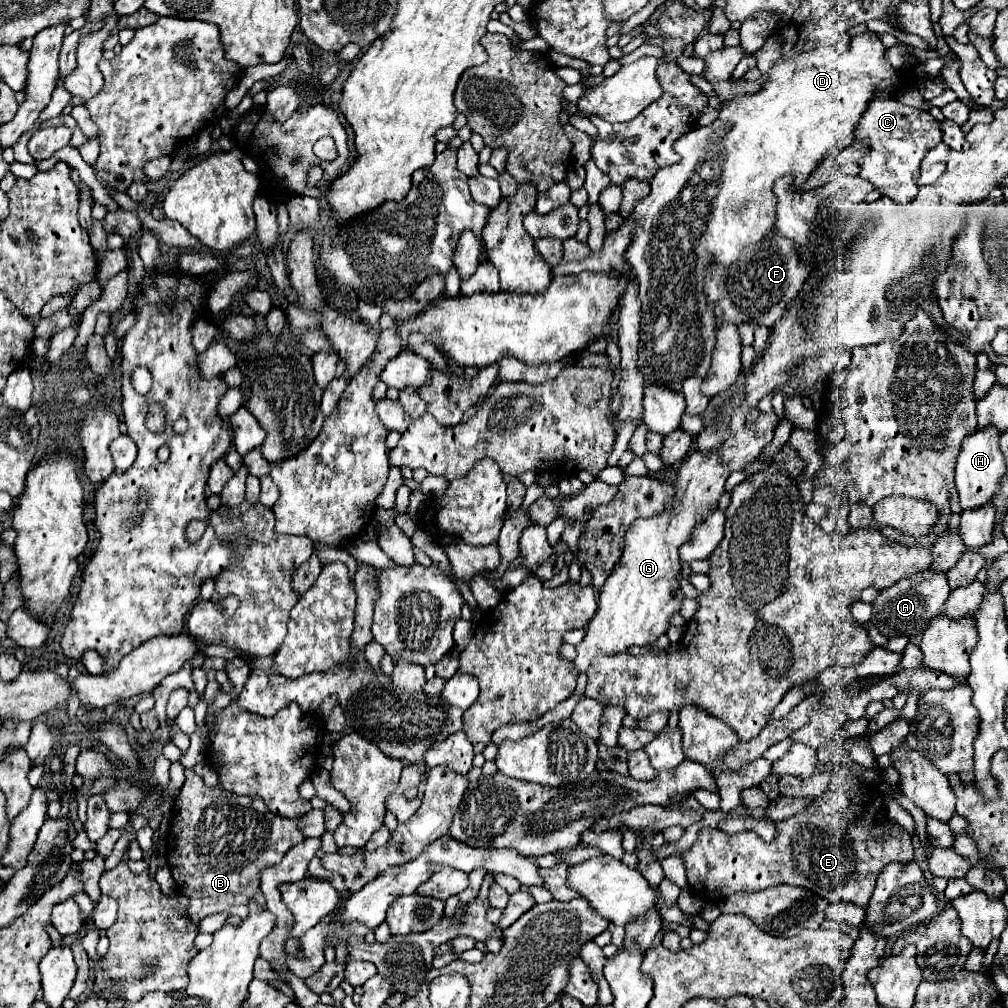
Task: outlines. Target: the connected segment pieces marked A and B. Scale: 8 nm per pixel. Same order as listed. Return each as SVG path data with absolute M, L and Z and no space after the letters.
M919 572L919 576L909 576L907 580L899 580L899 584L893 584L891 588L885 588L879 592L877 600L873 602L873 616L871 624L877 626L877 630L883 636L907 636L917 638L923 628L933 618L937 618L943 612L943 604L949 596L949 584L947 584L947 572Z
M193 768L185 770L185 784L179 796L173 802L173 818L171 830L167 836L167 864L175 878L175 884L181 894L189 896L189 918L199 922L205 916L225 912L229 906L247 904L247 898L255 898L261 906L265 906L265 898L259 890L259 872L267 866L281 862L285 852L303 842L305 836L299 828L301 816L283 818L269 812L263 798L237 796L221 788L219 784L209 788Z

